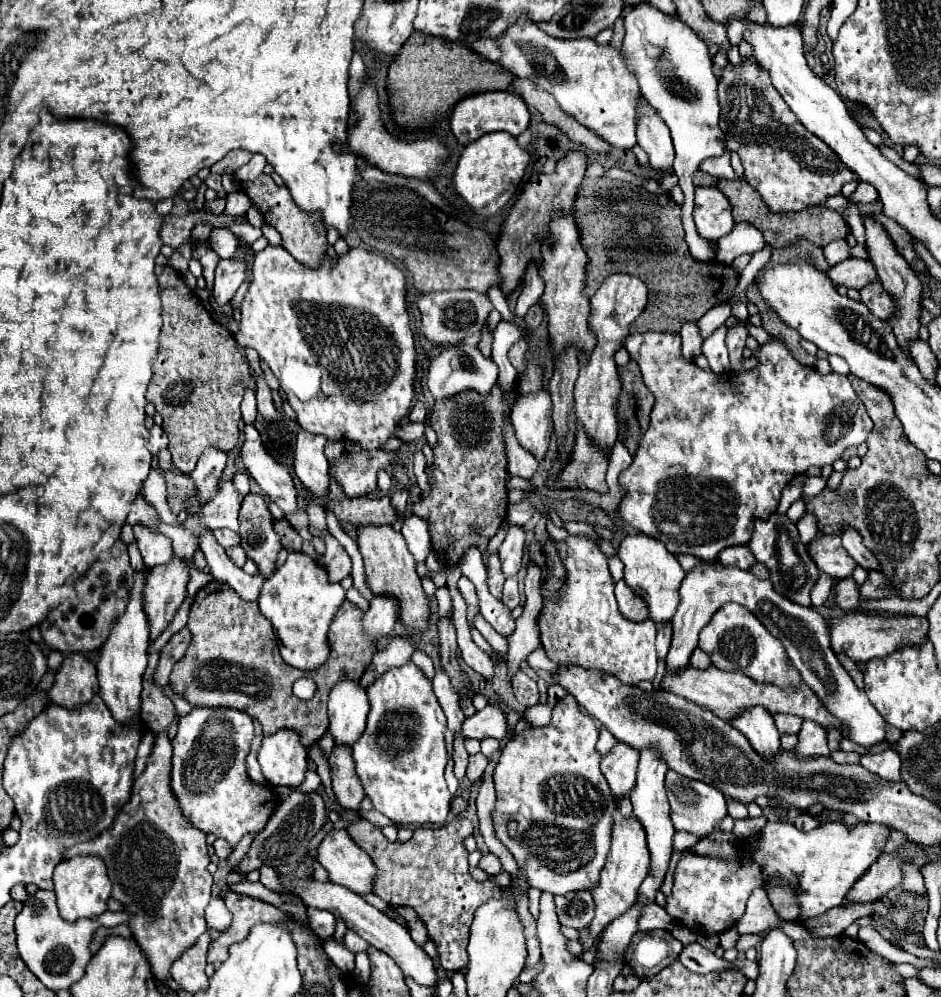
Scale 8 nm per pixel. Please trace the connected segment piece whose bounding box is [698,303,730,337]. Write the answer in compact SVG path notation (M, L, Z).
M722 303L722 305L712 307L712 309L698 321L698 327L700 327L702 337L712 335L728 317L730 317L730 303Z

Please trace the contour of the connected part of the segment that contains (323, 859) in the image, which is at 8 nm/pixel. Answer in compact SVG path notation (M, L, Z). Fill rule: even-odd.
M344 829L330 831L318 849L318 863L328 871L332 883L344 885L358 895L374 893L374 877L378 873L370 855L362 851Z

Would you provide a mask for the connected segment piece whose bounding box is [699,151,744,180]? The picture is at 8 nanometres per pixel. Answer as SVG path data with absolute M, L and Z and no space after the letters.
M726 151L722 156L710 158L703 161L700 165L701 172L709 174L717 179L723 178L728 180L744 179L743 177L736 177L735 172L730 164L730 152Z

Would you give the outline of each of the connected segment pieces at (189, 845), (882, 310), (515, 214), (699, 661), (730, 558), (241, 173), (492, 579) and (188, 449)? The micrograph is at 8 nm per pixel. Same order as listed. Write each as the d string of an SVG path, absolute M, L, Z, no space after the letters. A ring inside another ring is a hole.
M156 735L156 745L152 755L148 757L144 773L134 781L134 793L130 797L130 803L122 807L122 811L116 815L114 823L102 831L98 837L78 843L64 851L64 859L72 859L74 855L88 855L94 853L104 859L108 877L112 881L112 897L124 905L124 909L130 913L128 927L134 935L134 939L140 943L142 951L146 953L148 963L152 965L152 973L166 981L170 977L170 965L174 959L206 931L206 919L204 909L210 901L210 889L212 889L212 875L208 873L210 855L206 849L206 833L198 827L192 827L188 819L184 819L184 813L180 811L178 799L172 791L172 743L168 735Z
M868 283L866 287L860 289L860 301L880 319L888 319L890 315L894 315L894 301L890 301L890 295L886 295L886 291L882 291L880 283Z
M570 151L564 159L560 159L556 163L556 169L552 175L540 173L540 175L532 175L532 185L530 181L526 183L526 187L522 189L516 205L510 211L510 217L504 223L504 231L502 231L502 239L498 243L498 253L500 253L500 275L502 275L502 291L508 295L512 293L518 285L520 279L524 275L524 269L530 261L542 261L540 255L540 245L544 241L544 237L548 235L548 221L552 219L556 209L562 211L570 211L570 207L574 205L576 193L578 193L578 185L584 179L586 173L586 155L582 151Z
M694 649L692 657L690 657L690 665L696 669L706 669L710 665L710 657L702 649Z
M748 545L726 547L726 549L720 553L718 561L720 561L722 565L726 565L726 567L738 567L738 569L742 569L742 571L750 571L750 567L756 563L756 559L754 559L754 555L752 555L752 551L750 551Z
M254 153L254 157L252 157L244 167L240 167L240 169L236 171L236 175L238 175L242 181L252 181L252 179L256 179L258 175L262 175L264 167L266 167L266 157L264 157L262 153Z
M492 555L488 561L488 587L496 599L502 599L502 585L504 585L504 573L500 567L500 559L498 555Z
M170 265L166 267L156 267L156 277L160 281L160 297L162 297L162 317L164 317L164 327L160 333L160 349L152 365L152 381L146 391L146 399L156 405L156 411L164 417L162 429L166 431L170 439L170 453L174 459L174 465L182 473L190 473L196 467L198 457L206 447L216 447L224 453L230 453L238 445L238 435L240 435L240 403L246 393L246 385L242 379L250 377L250 365L244 359L244 355L234 347L232 333L220 327L210 313L204 309L202 301L186 287L182 275L172 269Z

